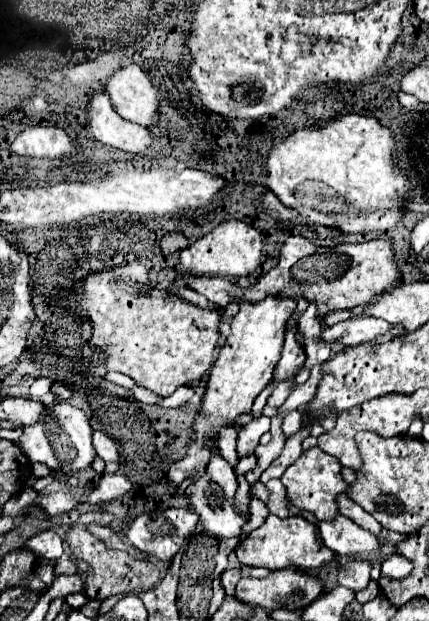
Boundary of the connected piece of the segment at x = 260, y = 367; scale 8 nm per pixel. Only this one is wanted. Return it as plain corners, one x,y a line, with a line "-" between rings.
278,296
264,298
258,304
240,302
240,312
232,318
232,324
230,324
232,328
230,336
226,338
226,344
222,346
210,370
206,394
202,398
202,404
192,424
194,440
188,444
186,456
174,462
168,470
168,480
172,486
180,486
186,478
192,478
194,482
200,480
212,458
212,444
218,442
220,430
228,426
236,426
234,420
252,410
256,396
272,380
272,370
282,352
286,320
294,312
294,308
296,308
296,300
278,298

